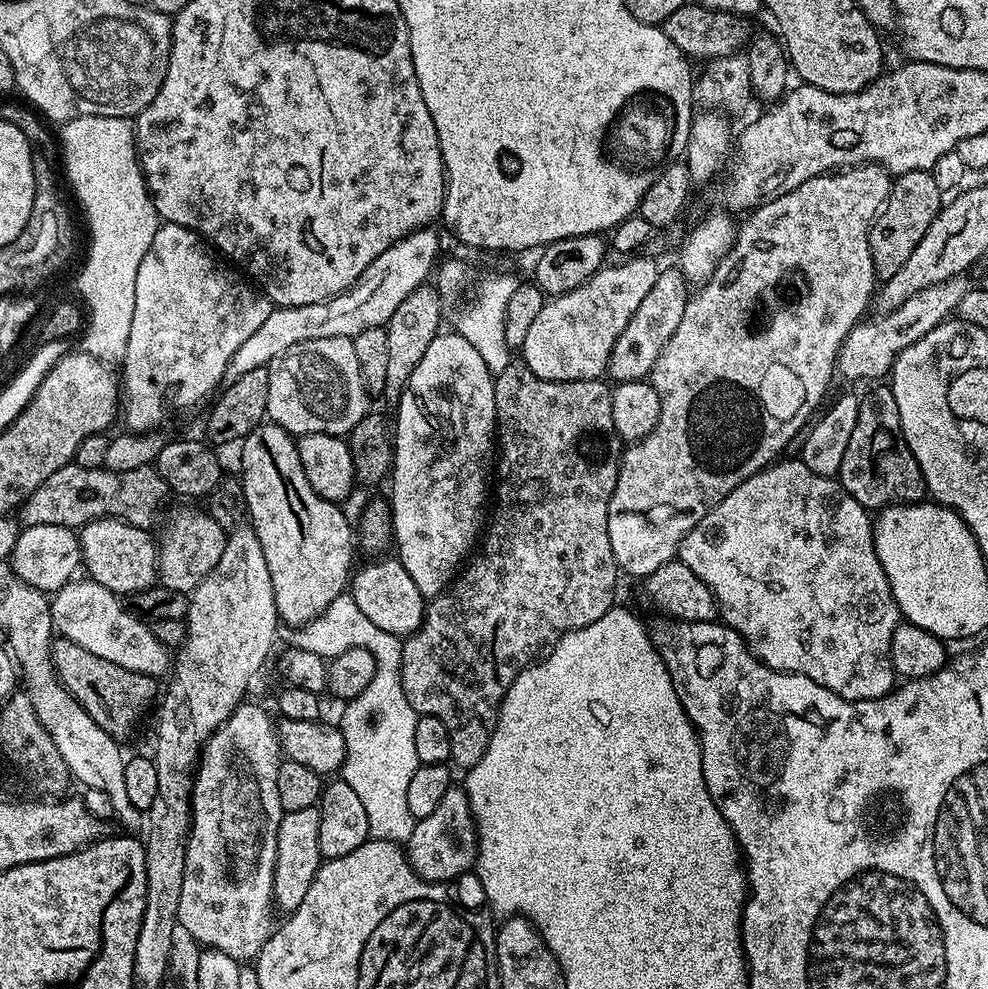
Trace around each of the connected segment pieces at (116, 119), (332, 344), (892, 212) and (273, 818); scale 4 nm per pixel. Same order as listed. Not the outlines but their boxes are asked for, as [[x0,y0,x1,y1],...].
[[58,116,158,362],[266,337,370,438],[868,171,942,278],[178,703,285,962]]

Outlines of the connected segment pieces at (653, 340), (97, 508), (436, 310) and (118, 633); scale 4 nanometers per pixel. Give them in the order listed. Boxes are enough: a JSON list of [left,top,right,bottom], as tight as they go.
[[606,267,690,384],[18,462,170,530],[382,282,444,406],[51,578,170,678]]

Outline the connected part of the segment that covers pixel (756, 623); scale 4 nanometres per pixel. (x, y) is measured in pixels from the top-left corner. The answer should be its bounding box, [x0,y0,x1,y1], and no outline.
[678,458,902,700]

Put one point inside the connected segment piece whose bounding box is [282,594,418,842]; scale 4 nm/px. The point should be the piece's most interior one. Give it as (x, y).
(377, 724)

